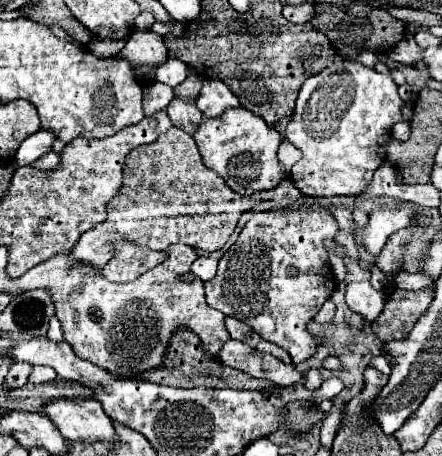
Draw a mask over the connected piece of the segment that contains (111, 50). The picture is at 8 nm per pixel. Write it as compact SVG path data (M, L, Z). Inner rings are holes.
M94 36L94 38L88 42L88 48L90 48L90 52L92 52L94 56L98 56L98 58L110 58L110 56L116 56L116 54L124 48L126 40L128 40L128 38L110 40L110 38L96 38L96 36Z

